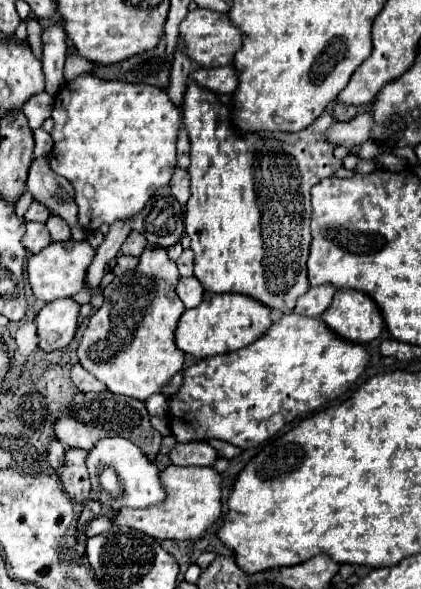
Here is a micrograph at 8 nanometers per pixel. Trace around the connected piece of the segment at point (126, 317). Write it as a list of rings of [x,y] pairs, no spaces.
[[[148,248],[144,254],[140,254],[140,264],[134,272],[126,272],[122,276],[116,276],[102,292],[104,304],[98,308],[82,336],[82,342],[78,346],[78,358],[80,364],[90,370],[98,380],[102,380],[110,392],[124,394],[136,400],[146,402],[152,394],[162,392],[164,386],[168,386],[170,378],[182,370],[184,366],[184,352],[174,342],[174,330],[178,326],[180,316],[184,314],[184,302],[176,294],[176,284],[180,280],[180,272],[176,268],[176,262],[172,262],[166,254],[166,250]]]

